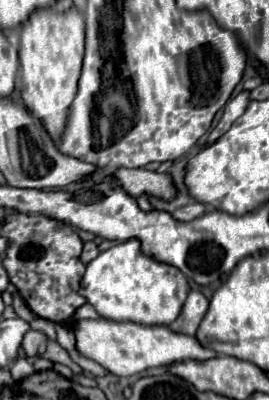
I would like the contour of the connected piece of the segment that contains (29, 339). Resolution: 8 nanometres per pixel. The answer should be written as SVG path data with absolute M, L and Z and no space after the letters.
M30 329L30 331L24 335L22 347L24 347L24 351L26 351L28 357L38 357L38 355L44 355L46 343L48 343L48 337L46 337L42 331Z

